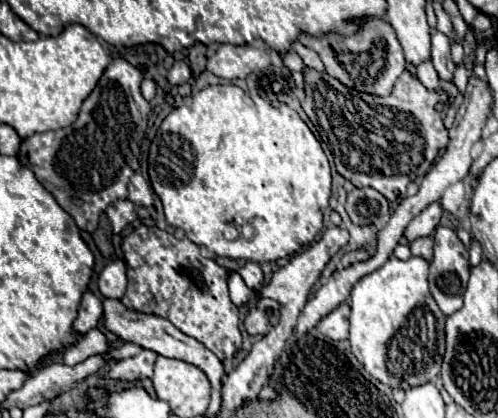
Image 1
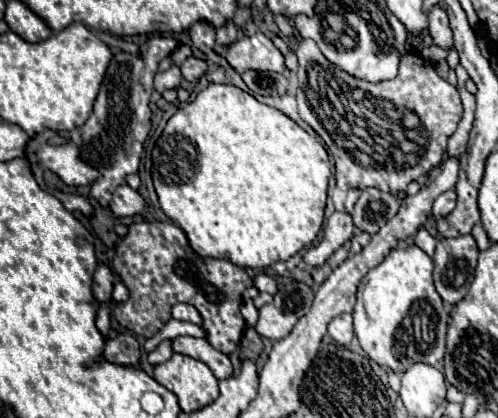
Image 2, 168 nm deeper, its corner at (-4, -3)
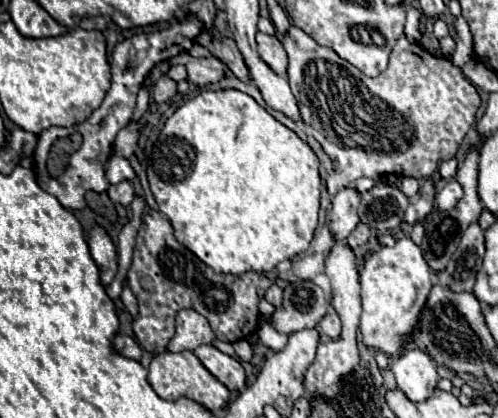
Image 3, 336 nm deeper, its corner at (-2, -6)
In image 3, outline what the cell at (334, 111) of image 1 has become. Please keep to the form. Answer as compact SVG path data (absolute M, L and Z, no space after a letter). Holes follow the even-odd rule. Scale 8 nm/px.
M290 25L284 33L282 45L290 59L288 81L300 103L304 131L306 135L316 137L334 161L334 171L326 179L332 195L342 187L352 185L360 177L378 179L382 175L402 175L428 179L442 161L456 155L462 139L476 121L482 101L476 87L464 77L462 69L456 67L450 57L436 57L420 43L410 43L406 35L396 41L390 53L390 63L378 77L362 75L362 71L358 71L354 65L340 59L338 53L318 45L310 35L294 25Z

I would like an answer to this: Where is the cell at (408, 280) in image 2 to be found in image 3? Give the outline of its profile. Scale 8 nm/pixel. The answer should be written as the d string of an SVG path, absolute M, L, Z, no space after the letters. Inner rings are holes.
M410 237L396 239L394 247L380 247L364 261L360 271L360 283L360 331L364 345L398 357L404 351L402 345L410 343L410 335L418 325L418 315L432 289L432 271L426 265L420 247Z

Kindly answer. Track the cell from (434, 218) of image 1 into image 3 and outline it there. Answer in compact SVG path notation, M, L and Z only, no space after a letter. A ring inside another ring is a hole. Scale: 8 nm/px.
M456 179L446 181L446 185L444 185L444 187L440 189L440 193L438 193L438 209L440 209L440 211L454 209L462 195L464 195L462 185L460 185Z

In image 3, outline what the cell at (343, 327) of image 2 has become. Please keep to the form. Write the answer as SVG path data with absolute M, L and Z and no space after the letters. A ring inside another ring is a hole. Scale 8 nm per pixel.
M328 311L324 315L324 319L320 321L320 333L328 335L330 339L338 339L340 337L340 317L336 315L336 311Z

